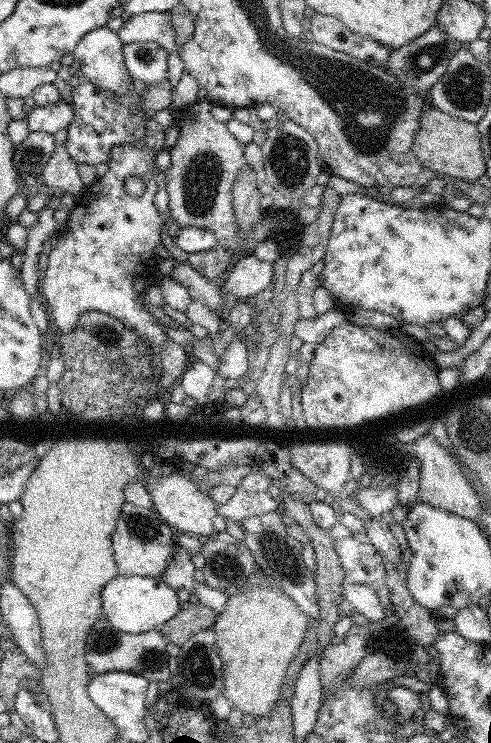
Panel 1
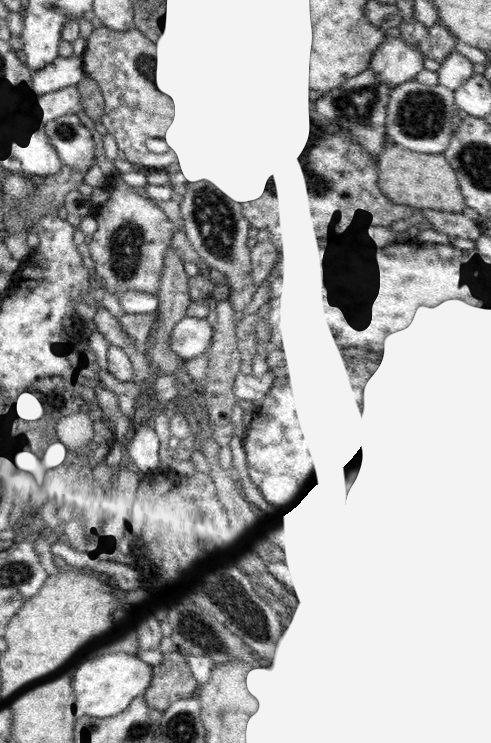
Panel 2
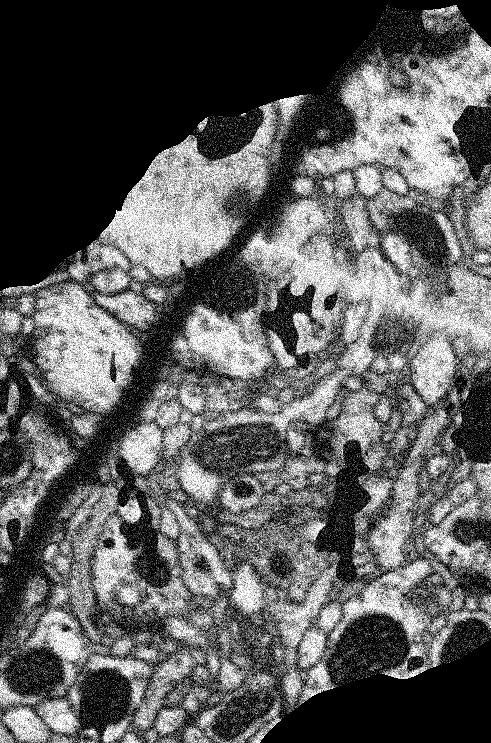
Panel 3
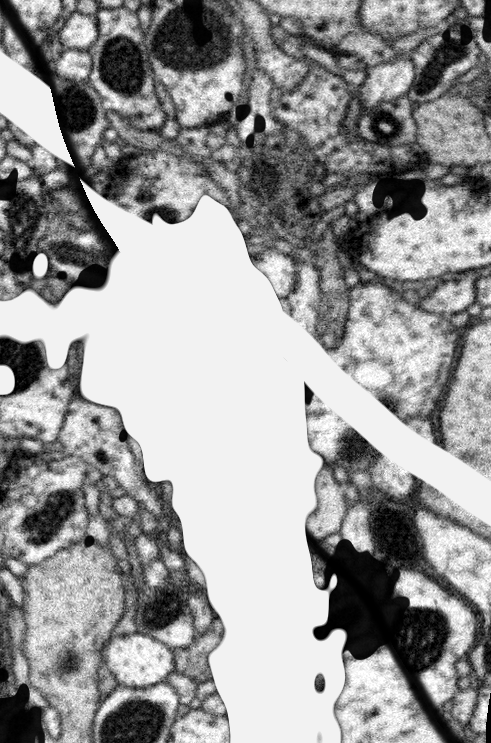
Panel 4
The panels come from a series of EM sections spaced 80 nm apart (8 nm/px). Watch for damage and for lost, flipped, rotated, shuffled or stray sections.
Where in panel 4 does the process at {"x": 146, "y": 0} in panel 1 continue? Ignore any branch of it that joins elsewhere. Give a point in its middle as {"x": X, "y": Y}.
{"x": 80, "y": 32}

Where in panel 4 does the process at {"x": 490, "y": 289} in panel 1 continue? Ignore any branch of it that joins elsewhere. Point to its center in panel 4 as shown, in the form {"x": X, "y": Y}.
{"x": 450, "y": 298}

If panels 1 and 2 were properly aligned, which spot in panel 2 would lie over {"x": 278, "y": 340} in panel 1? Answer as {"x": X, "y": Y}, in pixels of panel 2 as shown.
{"x": 216, "y": 400}

